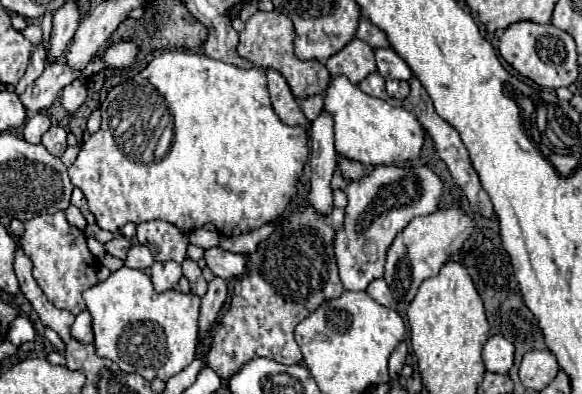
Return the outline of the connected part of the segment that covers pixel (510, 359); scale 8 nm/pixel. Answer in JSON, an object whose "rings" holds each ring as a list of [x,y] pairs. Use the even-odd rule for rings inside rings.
{"rings":[[[492,335],[482,349],[482,359],[486,371],[506,375],[514,365],[514,345],[502,335]]]}

